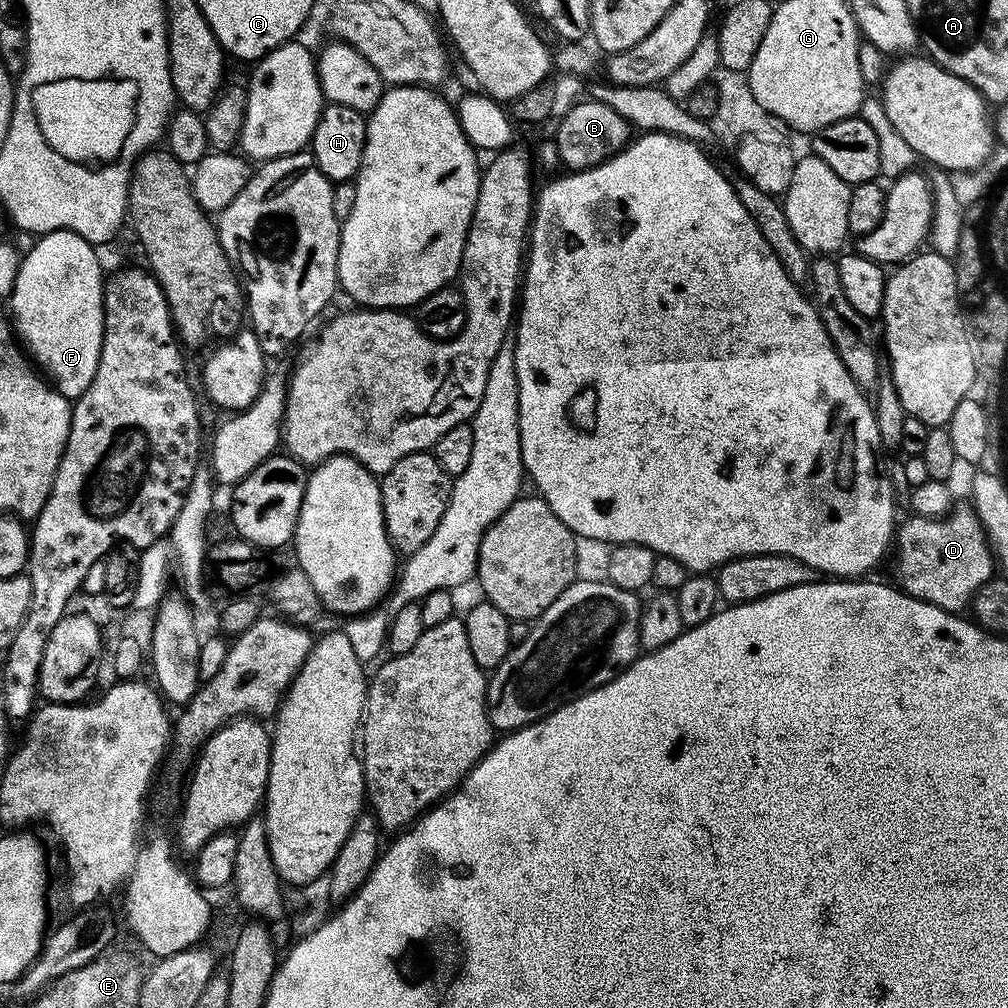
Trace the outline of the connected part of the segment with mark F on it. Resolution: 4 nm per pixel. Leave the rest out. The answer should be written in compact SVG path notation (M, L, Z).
M58 230L43 233L37 240L40 241L29 252L25 251L20 261L18 278L10 297L13 316L11 319L23 347L42 369L52 387L57 388L69 402L74 402L88 389L90 382L94 382L94 370L98 370L104 337L106 272L100 269L100 260L96 257L97 249L78 234Z

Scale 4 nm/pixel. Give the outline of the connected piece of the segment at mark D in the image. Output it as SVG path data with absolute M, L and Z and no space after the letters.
M956 506L946 516L937 518L913 515L911 519L905 524L903 521L894 533L897 580L895 583L907 596L925 600L928 604L938 606L947 612L963 613L971 605L973 596L976 595L979 588L988 580L993 579L998 568L997 558L979 518L971 507Z

